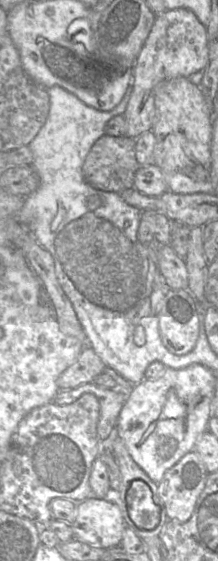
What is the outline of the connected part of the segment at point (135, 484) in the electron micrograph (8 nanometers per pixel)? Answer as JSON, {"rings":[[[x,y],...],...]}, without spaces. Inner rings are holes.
{"rings":[[[134,480],[127,491],[130,519],[140,530],[153,530],[160,522],[160,507],[154,503],[152,491],[141,481]]]}

